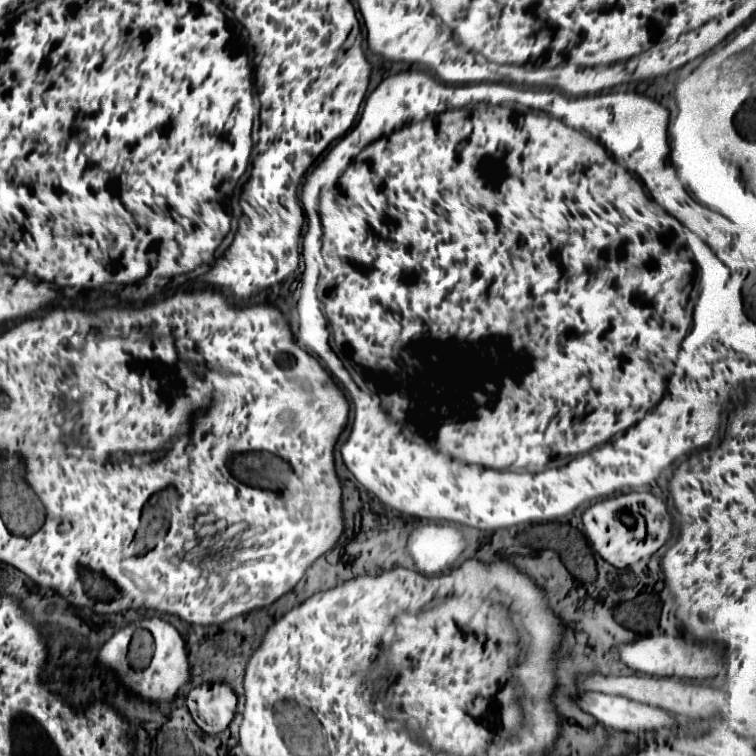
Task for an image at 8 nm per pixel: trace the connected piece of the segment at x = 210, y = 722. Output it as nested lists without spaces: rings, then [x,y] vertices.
[[[206,681],[190,689],[186,705],[200,729],[206,733],[220,733],[234,717],[236,693],[224,681]]]

